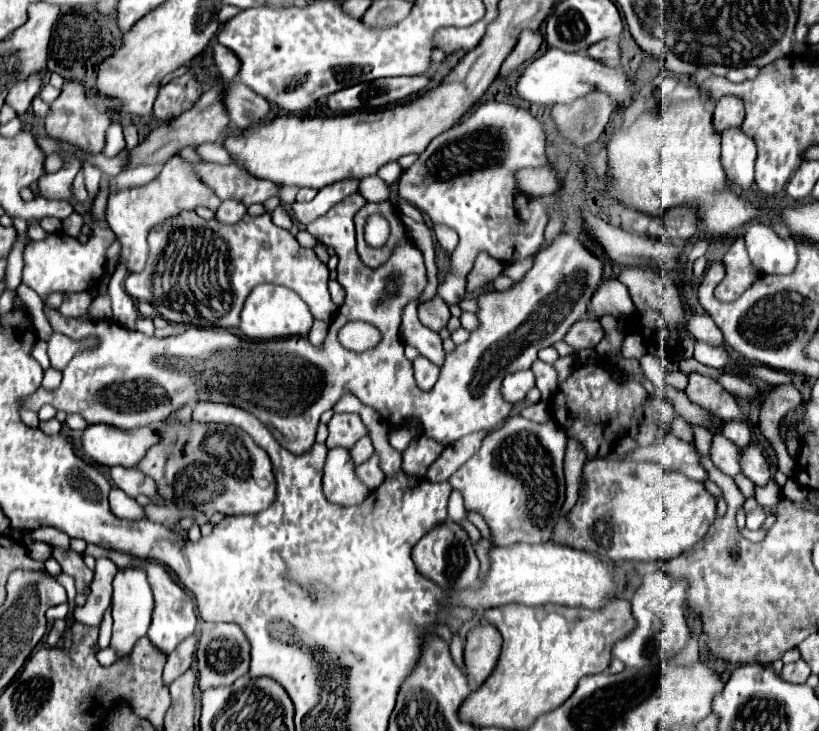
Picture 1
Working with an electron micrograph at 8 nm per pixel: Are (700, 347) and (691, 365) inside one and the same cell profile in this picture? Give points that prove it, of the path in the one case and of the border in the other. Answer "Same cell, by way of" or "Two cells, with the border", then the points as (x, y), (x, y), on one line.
Two cells, with the border (693, 357), (702, 364), (705, 364), (706, 366), (711, 366), (712, 368), (720, 370), (727, 370)

